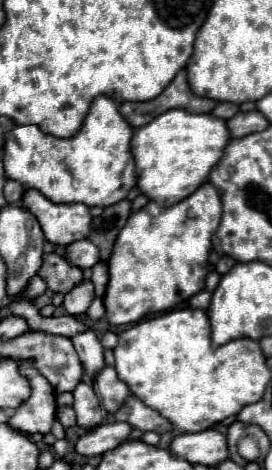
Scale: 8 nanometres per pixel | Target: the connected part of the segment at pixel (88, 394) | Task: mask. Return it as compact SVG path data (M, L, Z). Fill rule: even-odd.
M81 382L73 390L73 396L75 396L73 410L77 414L77 424L81 428L85 428L85 430L101 426L103 420L105 420L105 416L107 416L107 412L105 412L105 408L101 408L99 398L97 398L93 386Z

